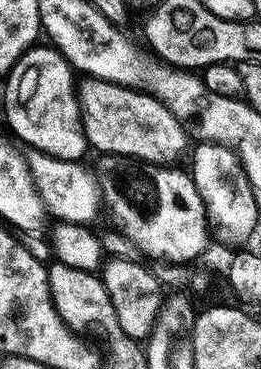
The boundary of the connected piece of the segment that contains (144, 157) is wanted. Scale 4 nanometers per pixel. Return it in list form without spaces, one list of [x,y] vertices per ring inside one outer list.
[[[83,78],[77,84],[78,107],[82,111],[82,128],[87,144],[102,155],[121,155],[123,159],[139,163],[174,165],[186,151],[186,131],[183,120],[172,114],[154,95],[133,87],[122,87],[103,79]]]

